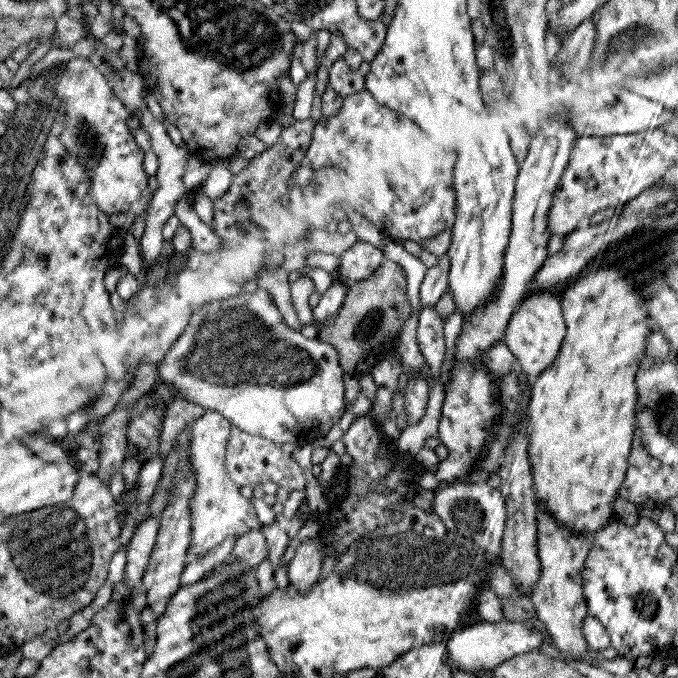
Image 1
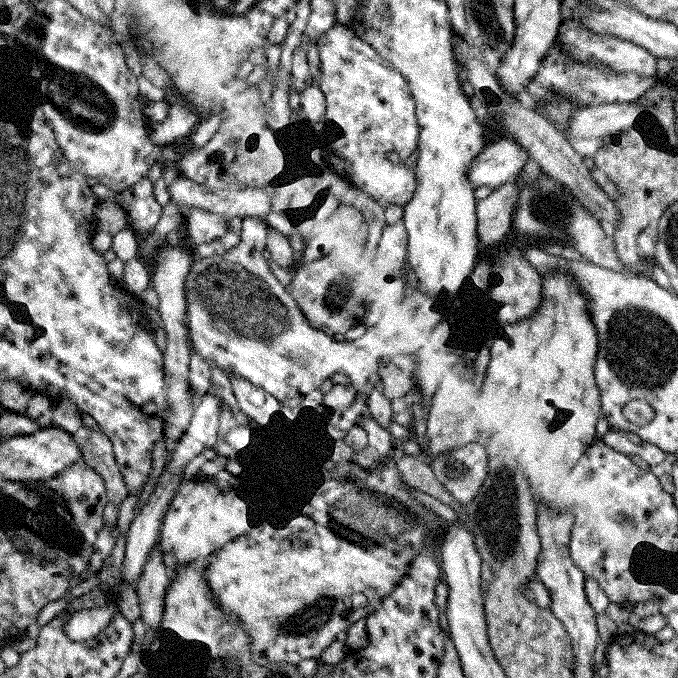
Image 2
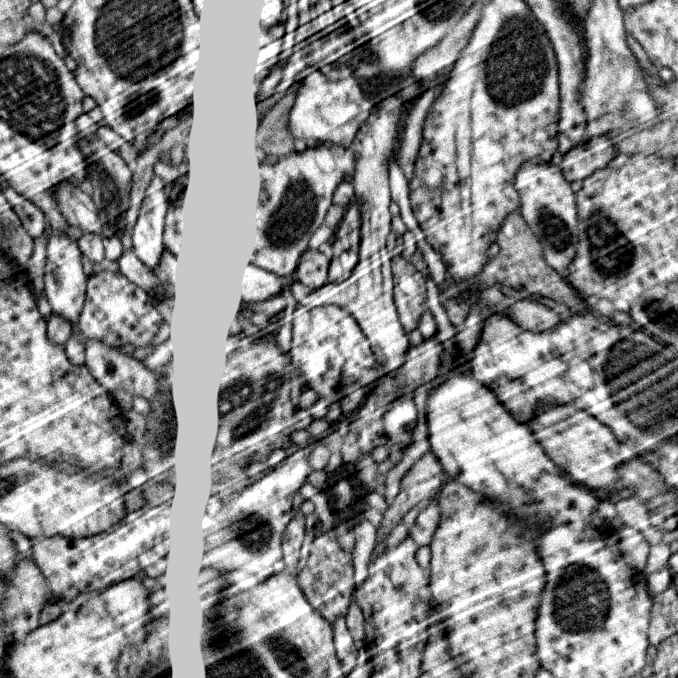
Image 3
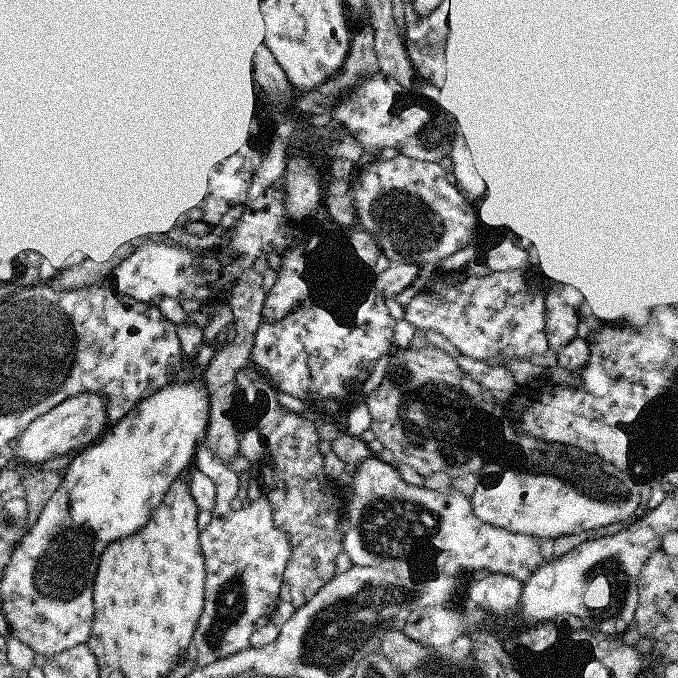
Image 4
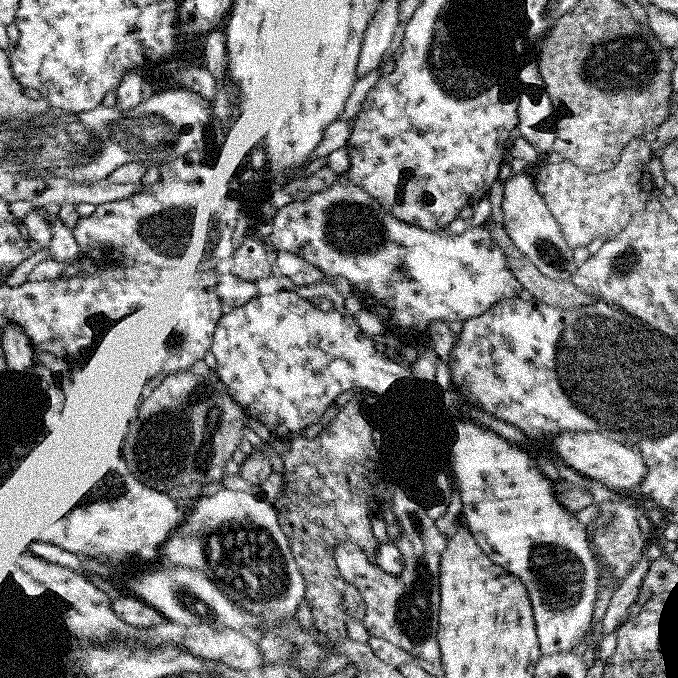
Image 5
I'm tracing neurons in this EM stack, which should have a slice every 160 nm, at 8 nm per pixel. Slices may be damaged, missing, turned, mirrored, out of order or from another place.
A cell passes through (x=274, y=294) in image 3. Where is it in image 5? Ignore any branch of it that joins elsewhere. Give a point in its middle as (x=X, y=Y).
(x=231, y=290)

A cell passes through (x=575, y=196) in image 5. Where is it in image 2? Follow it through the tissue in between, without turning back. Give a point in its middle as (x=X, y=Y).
(x=650, y=163)

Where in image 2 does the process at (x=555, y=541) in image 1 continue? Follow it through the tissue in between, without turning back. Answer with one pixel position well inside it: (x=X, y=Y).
(x=554, y=570)

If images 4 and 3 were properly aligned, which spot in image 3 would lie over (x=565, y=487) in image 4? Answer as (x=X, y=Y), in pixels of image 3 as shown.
(x=52, y=482)

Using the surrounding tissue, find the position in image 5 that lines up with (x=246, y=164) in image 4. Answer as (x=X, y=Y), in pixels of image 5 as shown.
(x=372, y=177)

